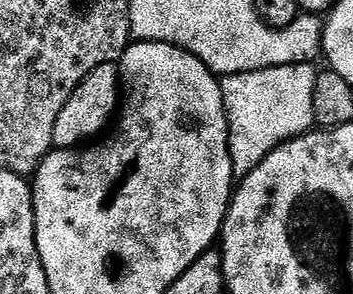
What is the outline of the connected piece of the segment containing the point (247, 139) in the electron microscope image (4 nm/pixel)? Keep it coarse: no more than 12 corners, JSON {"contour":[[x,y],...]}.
{"contour":[[303,62],[221,77],[228,150],[246,176],[315,127]]}

